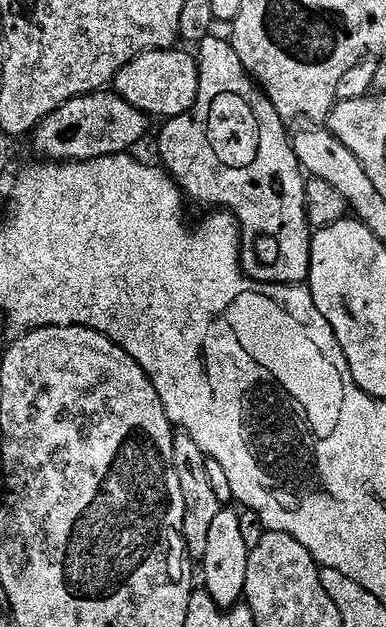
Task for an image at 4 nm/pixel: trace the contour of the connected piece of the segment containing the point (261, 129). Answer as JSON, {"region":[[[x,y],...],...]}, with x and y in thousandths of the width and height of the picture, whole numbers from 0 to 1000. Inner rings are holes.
{"region":[[[562,57],[531,61],[528,65],[510,69],[508,91],[513,96],[513,120],[518,121],[518,140],[508,153],[508,166],[484,182],[469,182],[438,190],[420,207],[420,215],[409,220],[409,246],[417,263],[433,278],[461,293],[461,301],[472,305],[484,317],[503,322],[526,322],[534,332],[573,332],[578,337],[604,341],[617,354],[622,368],[622,423],[630,437],[642,443],[655,443],[661,450],[707,450],[712,453],[782,453],[803,442],[803,381],[808,378],[808,362],[803,352],[793,349],[793,292],[795,279],[782,265],[772,260],[772,250],[762,241],[762,228],[754,215],[741,215],[746,207],[744,196],[731,193],[715,172],[689,158],[666,131],[637,116],[632,102],[622,89],[611,89],[604,72]]]}

